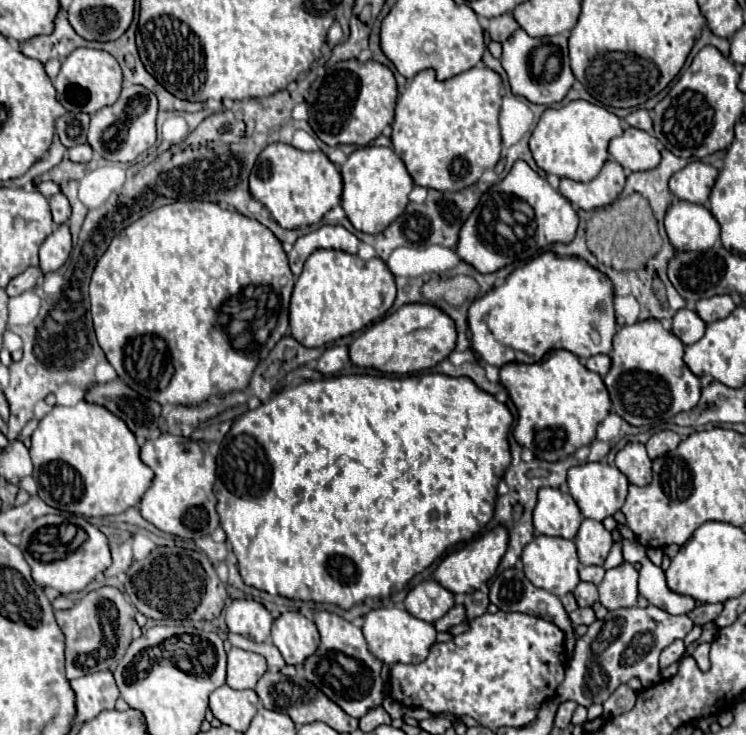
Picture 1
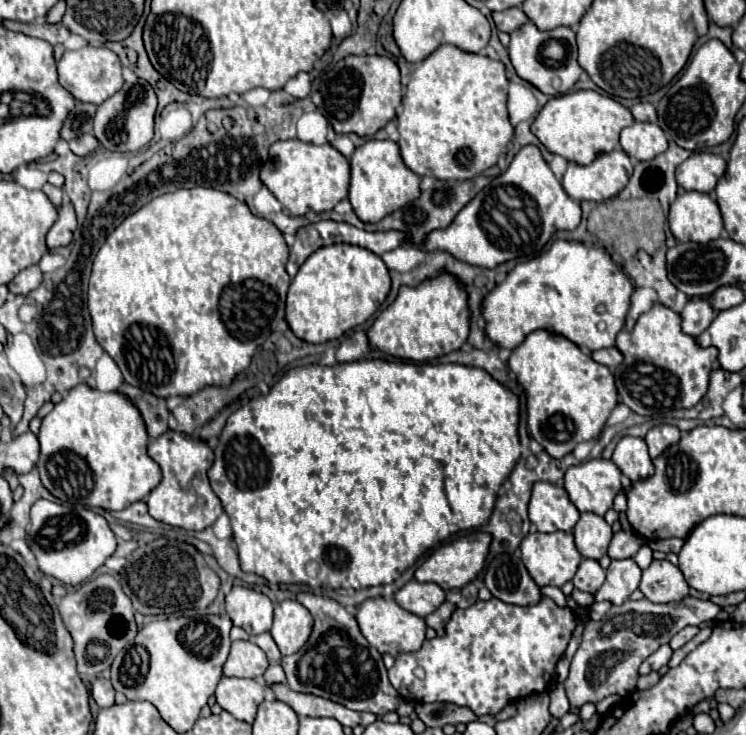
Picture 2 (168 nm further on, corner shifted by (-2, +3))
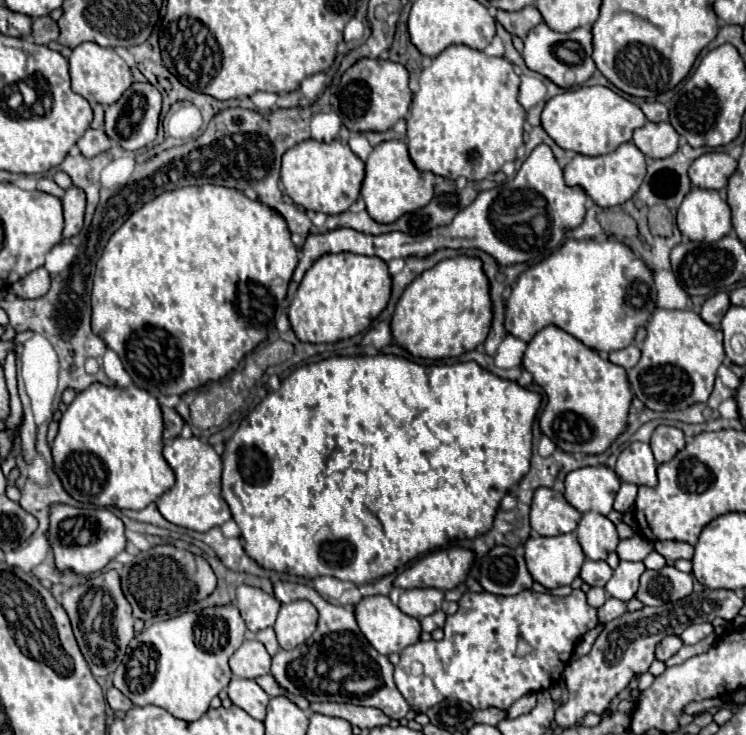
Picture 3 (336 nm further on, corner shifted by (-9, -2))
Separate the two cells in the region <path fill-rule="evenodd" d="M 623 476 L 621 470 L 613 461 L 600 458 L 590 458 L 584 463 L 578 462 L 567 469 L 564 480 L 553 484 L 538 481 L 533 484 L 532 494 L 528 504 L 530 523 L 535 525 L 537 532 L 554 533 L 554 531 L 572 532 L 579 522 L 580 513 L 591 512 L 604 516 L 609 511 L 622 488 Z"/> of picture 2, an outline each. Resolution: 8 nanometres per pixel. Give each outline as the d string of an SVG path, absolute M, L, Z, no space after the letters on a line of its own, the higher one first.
M590 458L567 469L562 485L580 513L604 516L622 488L621 470L613 461Z
M538 481L533 484L532 494L528 504L528 517L530 523L535 525L537 532L554 533L554 531L572 532L575 524L579 522L580 512L571 503L568 493L561 483L553 484Z

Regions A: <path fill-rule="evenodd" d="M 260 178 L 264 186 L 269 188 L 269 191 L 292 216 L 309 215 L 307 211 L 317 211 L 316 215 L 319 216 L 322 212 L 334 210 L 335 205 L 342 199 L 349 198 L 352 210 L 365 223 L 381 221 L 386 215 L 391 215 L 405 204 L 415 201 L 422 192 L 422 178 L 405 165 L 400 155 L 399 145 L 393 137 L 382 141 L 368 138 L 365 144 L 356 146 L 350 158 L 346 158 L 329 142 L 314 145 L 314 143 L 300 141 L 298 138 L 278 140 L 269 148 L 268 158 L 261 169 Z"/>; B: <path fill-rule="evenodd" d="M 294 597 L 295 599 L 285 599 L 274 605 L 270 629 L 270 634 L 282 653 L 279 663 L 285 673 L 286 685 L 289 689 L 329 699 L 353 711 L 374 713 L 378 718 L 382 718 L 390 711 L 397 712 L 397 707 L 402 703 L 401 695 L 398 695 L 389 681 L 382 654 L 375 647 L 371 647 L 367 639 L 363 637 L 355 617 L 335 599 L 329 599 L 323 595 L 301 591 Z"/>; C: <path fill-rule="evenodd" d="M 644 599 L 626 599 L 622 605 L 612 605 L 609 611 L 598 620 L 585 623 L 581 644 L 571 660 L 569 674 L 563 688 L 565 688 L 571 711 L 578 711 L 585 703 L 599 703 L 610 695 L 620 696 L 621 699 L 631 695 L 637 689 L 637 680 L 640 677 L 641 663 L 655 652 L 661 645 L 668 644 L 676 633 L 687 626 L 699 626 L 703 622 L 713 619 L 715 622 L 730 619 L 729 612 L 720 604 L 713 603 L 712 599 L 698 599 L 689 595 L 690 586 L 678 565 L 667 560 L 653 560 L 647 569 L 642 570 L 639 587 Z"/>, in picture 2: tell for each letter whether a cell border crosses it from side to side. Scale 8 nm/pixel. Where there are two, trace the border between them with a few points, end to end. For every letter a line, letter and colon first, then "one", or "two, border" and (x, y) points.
A: two, border (348, 158), (349, 178), (348, 197)
B: two, border (294, 599), (308, 610), (313, 621), (312, 629), (306, 641), (296, 651), (282, 656)
C: two, border (688, 595), (670, 602), (653, 602), (645, 598)

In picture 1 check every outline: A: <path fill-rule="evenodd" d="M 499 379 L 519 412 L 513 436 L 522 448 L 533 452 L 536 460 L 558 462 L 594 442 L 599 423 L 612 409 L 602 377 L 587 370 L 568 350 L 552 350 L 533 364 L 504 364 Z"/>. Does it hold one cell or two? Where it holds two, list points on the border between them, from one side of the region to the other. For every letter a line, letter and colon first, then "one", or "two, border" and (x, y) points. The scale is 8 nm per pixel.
A: one

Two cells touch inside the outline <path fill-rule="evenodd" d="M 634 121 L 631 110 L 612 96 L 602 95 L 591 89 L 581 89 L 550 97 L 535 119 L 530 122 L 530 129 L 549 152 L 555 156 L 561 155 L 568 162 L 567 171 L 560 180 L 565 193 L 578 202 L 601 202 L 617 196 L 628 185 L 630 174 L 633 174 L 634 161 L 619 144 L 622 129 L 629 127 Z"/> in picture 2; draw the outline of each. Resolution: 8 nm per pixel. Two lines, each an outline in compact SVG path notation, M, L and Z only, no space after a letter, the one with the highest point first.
M581 89L550 97L530 122L530 129L555 156L561 155L567 162L589 164L601 153L618 148L622 129L634 121L631 110L612 96Z
M616 148L609 153L601 153L589 164L568 162L567 171L560 180L563 190L575 201L605 201L617 196L628 185L630 174L634 171L634 161L623 148Z

